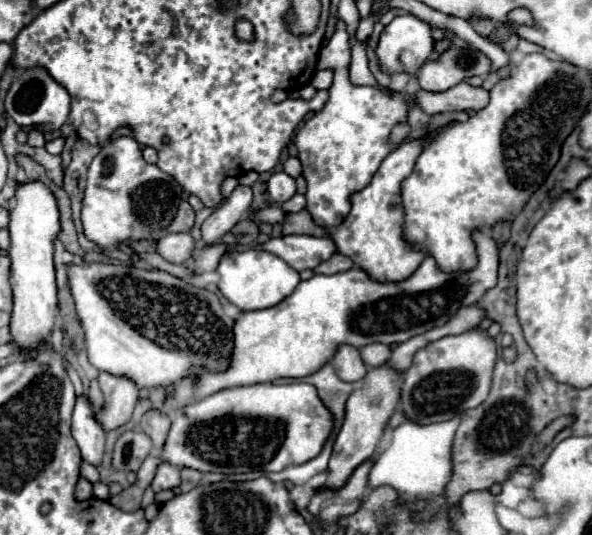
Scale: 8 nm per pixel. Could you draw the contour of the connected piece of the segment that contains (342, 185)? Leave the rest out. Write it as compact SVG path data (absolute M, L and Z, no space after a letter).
M337 18L335 34L319 54L319 64L333 68L335 80L329 88L327 104L309 118L295 136L299 150L297 158L303 166L303 178L307 182L307 210L315 224L323 228L337 228L351 212L351 196L361 192L377 172L383 158L393 150L389 140L391 130L405 122L411 104L399 92L381 92L375 86L353 86L349 82L349 32L341 18Z

